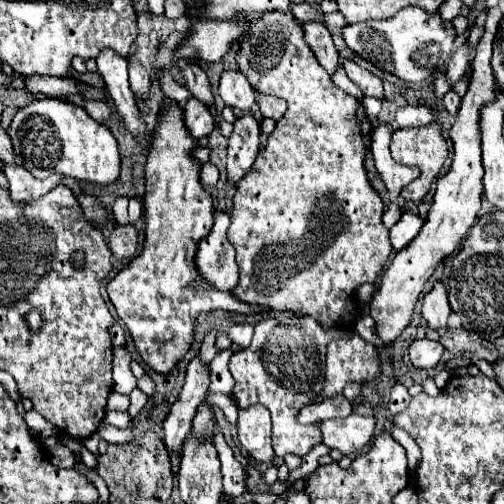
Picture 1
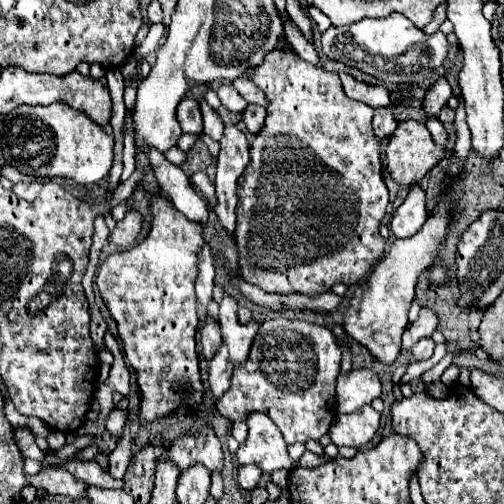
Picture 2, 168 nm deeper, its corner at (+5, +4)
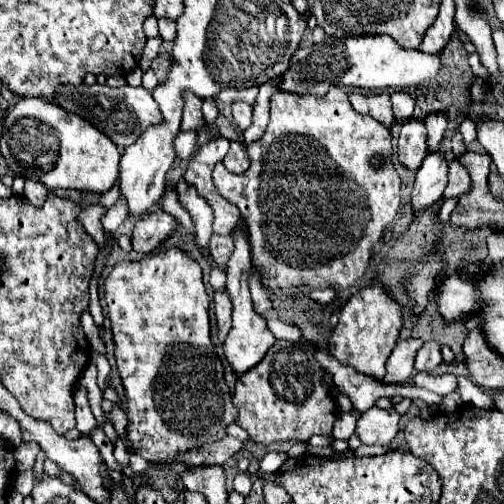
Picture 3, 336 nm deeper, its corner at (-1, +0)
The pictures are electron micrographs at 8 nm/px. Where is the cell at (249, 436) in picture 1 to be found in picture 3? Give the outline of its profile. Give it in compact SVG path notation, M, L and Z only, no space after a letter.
M239 471L235 475L235 481L233 481L233 487L235 491L239 491L241 495L249 495L249 489L251 489L251 477L247 471Z

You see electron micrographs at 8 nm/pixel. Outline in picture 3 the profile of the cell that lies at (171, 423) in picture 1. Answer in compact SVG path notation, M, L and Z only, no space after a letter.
M225 289L215 291L215 319L217 319L217 337L219 341L225 341L231 329L231 301Z

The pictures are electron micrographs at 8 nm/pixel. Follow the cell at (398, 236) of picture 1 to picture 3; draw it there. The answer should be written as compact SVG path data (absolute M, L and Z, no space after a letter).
M437 153L427 155L421 169L417 171L417 179L411 193L413 219L417 219L423 211L427 211L435 201L443 197L445 185L447 185L447 161Z

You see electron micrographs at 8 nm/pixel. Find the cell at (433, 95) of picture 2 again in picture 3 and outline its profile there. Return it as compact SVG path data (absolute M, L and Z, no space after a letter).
M433 111L427 113L425 117L425 127L427 127L427 145L429 151L435 151L443 139L443 133L447 129L447 111Z

